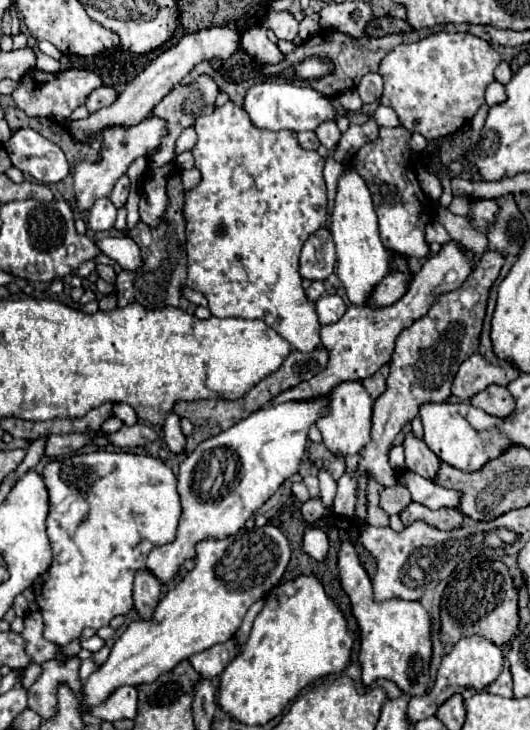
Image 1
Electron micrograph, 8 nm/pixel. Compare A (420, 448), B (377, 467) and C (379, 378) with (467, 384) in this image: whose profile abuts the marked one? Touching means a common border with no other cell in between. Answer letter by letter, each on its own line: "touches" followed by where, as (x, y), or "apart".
A: apart
B: touches (458, 368)
C: apart

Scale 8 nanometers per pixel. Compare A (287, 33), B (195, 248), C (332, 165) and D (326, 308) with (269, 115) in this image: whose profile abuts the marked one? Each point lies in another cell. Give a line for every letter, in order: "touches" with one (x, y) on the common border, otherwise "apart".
A: apart
B: touches (262, 128)
C: apart
D: apart

